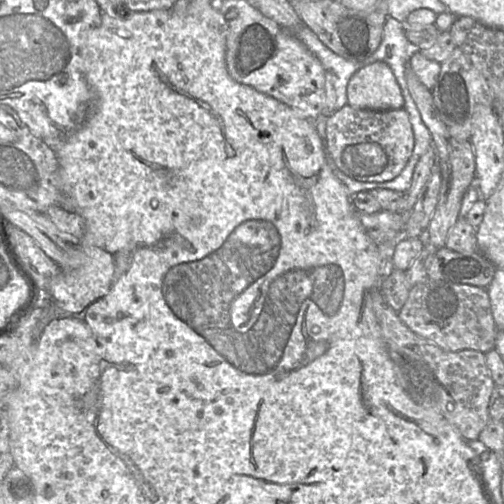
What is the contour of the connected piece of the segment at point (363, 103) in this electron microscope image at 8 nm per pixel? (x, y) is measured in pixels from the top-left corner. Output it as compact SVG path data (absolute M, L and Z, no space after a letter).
M376 61L360 68L347 85L347 105L385 111L403 108L402 90L388 64Z

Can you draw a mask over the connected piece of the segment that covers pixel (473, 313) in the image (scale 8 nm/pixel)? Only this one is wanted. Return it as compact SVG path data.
M427 279L413 285L405 304L397 314L410 330L445 351L470 349L485 354L495 348L499 330L485 288Z

